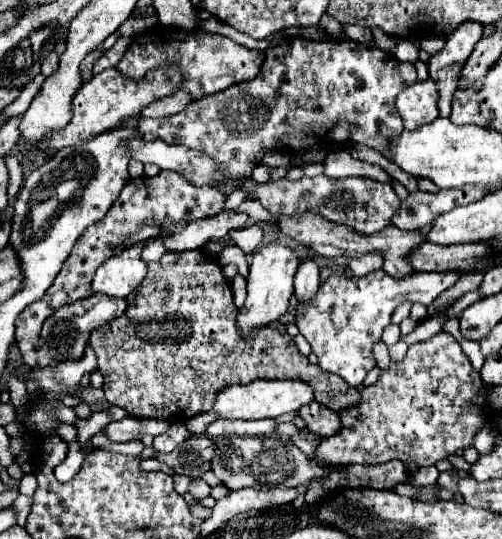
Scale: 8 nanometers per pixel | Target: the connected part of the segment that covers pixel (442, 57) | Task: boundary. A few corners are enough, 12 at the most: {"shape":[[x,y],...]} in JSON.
{"shape":[[463,22],[429,62],[439,116],[451,114],[461,66],[483,38],[479,22]]}

